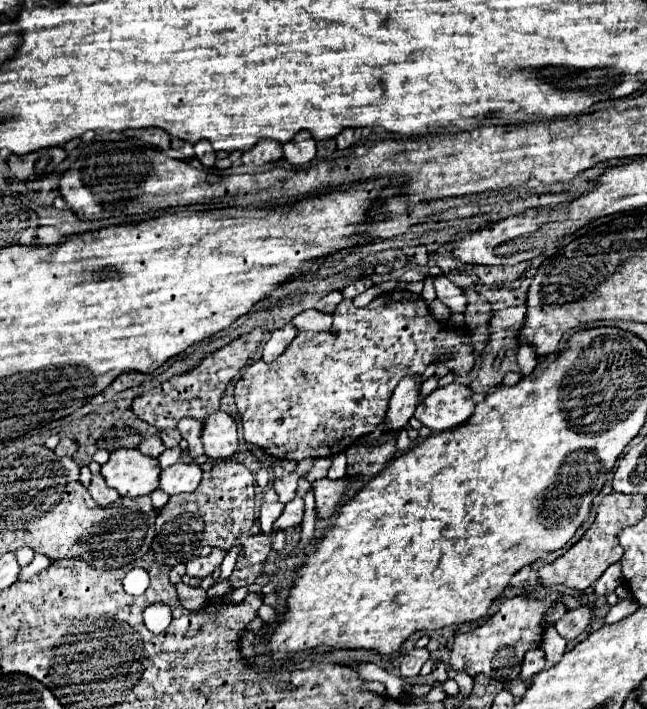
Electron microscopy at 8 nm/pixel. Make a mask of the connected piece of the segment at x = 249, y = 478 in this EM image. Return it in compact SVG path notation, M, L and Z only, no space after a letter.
M234 459L216 461L210 471L204 471L202 481L192 495L172 495L166 507L158 513L156 535L152 541L154 557L158 563L176 565L180 561L184 563L196 557L196 551L200 551L204 545L222 547L228 551L232 545L242 543L236 567L246 569L250 565L260 565L266 561L272 539L278 531L273 530L271 536L262 532L251 535L252 519L254 519L254 475Z

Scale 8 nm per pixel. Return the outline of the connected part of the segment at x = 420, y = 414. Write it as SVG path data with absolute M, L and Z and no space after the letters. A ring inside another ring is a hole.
M450 383L426 395L418 403L414 417L432 431L444 431L458 427L472 413L474 413L474 401L470 387L462 383Z

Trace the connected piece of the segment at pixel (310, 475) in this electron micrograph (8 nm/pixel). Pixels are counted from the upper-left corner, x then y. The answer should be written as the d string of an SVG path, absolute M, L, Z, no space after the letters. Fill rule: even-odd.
M318 457L318 459L314 459L314 467L306 473L306 479L308 481L316 481L316 479L324 477L328 473L330 465L332 465L332 459L330 457Z

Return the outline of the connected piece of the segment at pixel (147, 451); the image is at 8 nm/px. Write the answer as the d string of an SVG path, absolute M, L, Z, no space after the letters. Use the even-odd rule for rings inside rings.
M158 435L148 437L148 439L144 439L144 441L138 445L138 451L144 453L144 455L148 455L148 457L158 457L164 449L166 449L166 447L164 447L164 443L162 443L162 439L160 439Z

